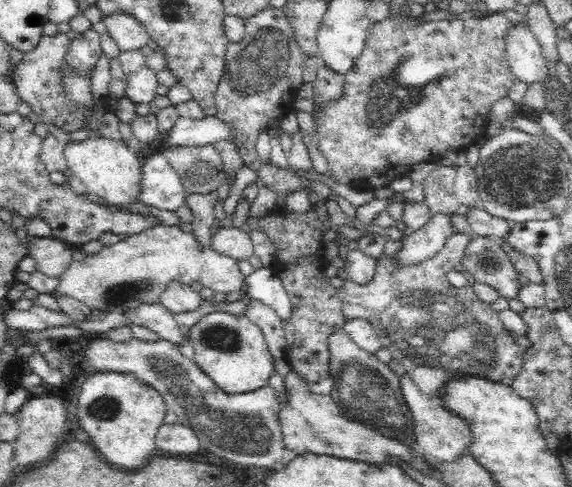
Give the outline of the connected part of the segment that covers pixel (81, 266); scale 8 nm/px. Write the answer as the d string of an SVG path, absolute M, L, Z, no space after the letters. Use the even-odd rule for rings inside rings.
M178 224L154 226L149 230L129 235L128 238L123 238L115 244L103 246L99 252L87 255L84 260L71 262L69 268L61 274L55 291L80 300L91 309L99 309L103 312L121 312L125 315L125 312L135 310L141 304L159 304L161 294L165 292L171 282L185 285L201 282L202 288L207 288L214 294L226 295L245 288L245 280L245 274L241 272L236 257L217 251L211 244L202 245L195 233L184 232Z

